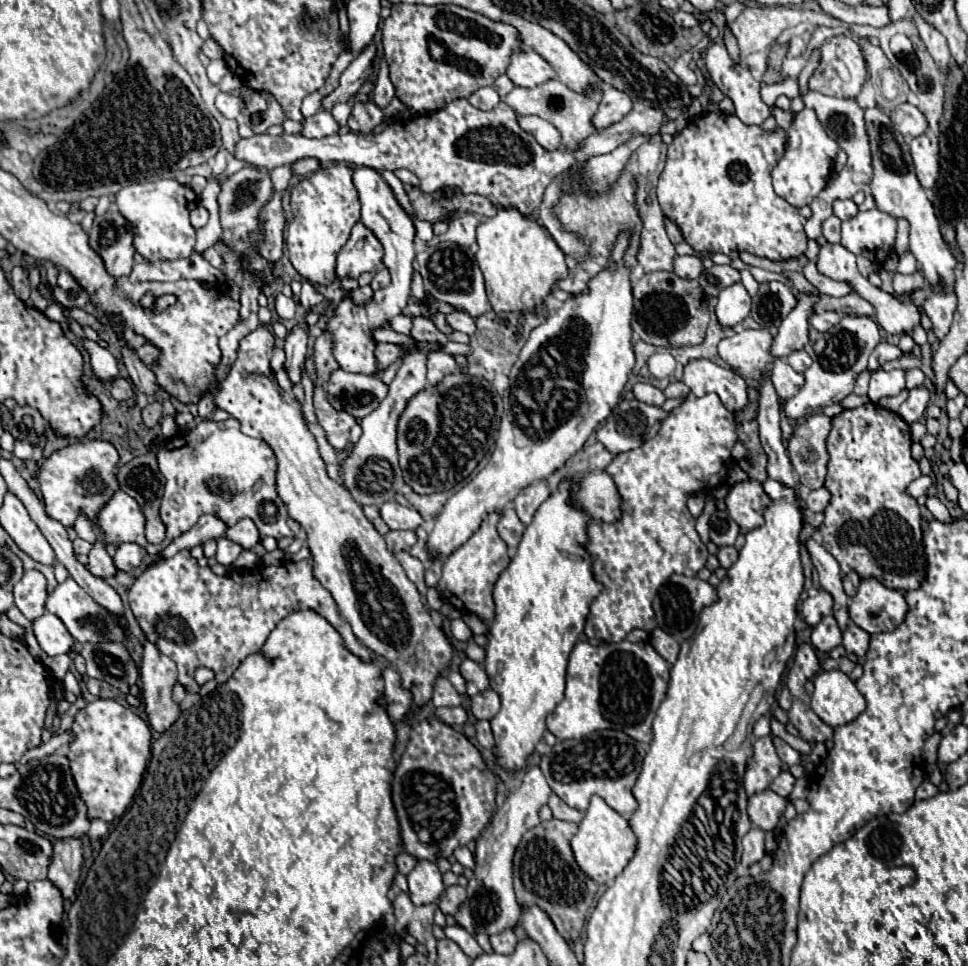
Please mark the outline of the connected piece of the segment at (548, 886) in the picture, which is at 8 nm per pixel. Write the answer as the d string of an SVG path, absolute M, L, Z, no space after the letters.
M559 819L543 821L523 835L513 859L513 877L515 877L513 885L517 901L535 901L535 905L547 911L557 931L567 941L579 937L587 909L591 907L597 893L597 885L585 873L579 873L579 867L571 857L569 837L575 833L577 833L575 823Z

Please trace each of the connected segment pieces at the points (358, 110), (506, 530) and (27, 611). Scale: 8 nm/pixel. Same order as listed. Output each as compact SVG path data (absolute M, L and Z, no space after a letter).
M353 101L349 115L349 129L355 133L371 133L383 119L383 111L375 103Z
M505 507L505 509L501 511L501 519L499 519L499 523L497 523L497 531L499 531L499 537L501 537L509 547L517 547L517 545L519 545L525 527L521 525L515 509Z
M29 569L23 573L23 579L13 587L15 605L29 619L35 621L45 613L47 601L47 579L41 571Z

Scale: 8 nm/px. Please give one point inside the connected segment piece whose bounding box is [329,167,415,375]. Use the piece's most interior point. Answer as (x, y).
(351, 326)

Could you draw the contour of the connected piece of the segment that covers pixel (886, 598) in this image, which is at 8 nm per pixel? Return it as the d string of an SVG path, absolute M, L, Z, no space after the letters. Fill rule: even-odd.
M863 579L849 601L851 621L867 633L883 633L899 627L907 613L903 593L889 589L877 579Z

